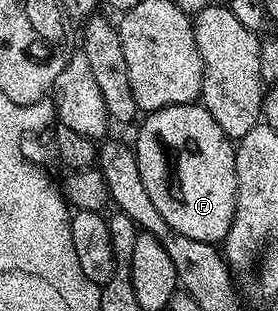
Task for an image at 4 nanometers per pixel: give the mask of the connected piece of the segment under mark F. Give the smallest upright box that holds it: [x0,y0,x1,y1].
[134,104,236,244]

